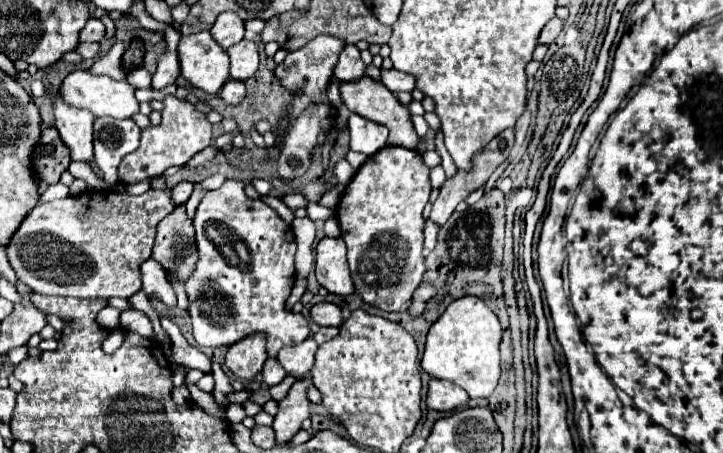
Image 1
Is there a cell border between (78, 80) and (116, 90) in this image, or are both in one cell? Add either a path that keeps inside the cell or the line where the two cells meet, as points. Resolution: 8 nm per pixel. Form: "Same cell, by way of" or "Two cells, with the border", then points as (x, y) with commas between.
Same cell, by way of (97, 84)

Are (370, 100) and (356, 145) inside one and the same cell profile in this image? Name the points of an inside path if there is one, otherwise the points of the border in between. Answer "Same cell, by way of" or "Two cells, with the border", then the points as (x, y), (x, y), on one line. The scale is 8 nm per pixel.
Two cells, with the border (353, 113), (358, 113), (371, 121), (375, 121), (375, 123), (385, 125), (389, 129), (387, 146)

